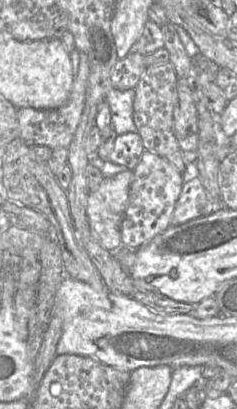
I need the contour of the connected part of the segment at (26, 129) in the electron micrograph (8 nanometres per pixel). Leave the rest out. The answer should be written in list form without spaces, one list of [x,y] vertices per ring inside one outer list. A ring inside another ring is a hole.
[[[79,52],[79,57],[79,69],[74,77],[71,91],[65,104],[54,109],[18,109],[19,139],[27,146],[47,146],[55,150],[68,148],[70,145],[84,109],[86,87],[90,72],[88,57],[82,52]]]

